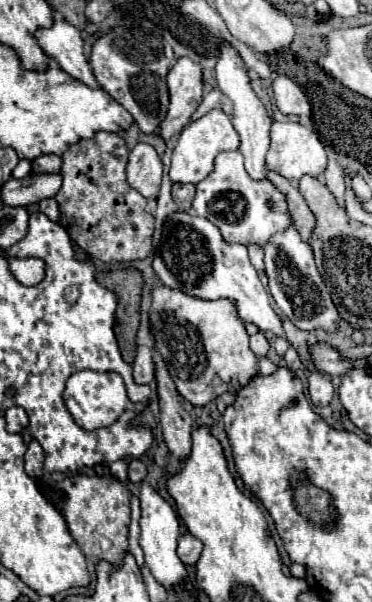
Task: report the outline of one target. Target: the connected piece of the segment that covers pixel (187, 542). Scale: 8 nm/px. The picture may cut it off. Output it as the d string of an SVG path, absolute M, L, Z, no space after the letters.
M184 533L178 541L178 557L182 559L182 563L196 565L200 553L202 553L202 543L196 537L192 537L190 533Z

